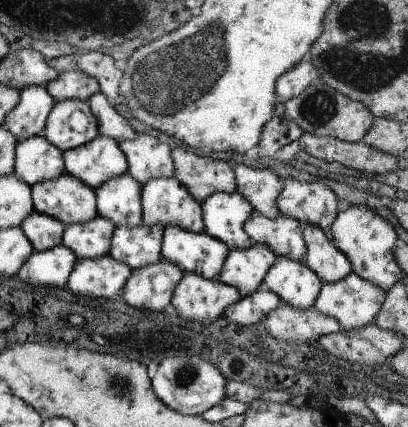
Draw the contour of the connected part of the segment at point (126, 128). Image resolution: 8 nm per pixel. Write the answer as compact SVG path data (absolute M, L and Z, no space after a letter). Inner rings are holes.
M102 91L94 93L88 99L88 103L98 122L99 135L106 135L116 143L135 138L137 132L134 131L130 122L114 109Z

